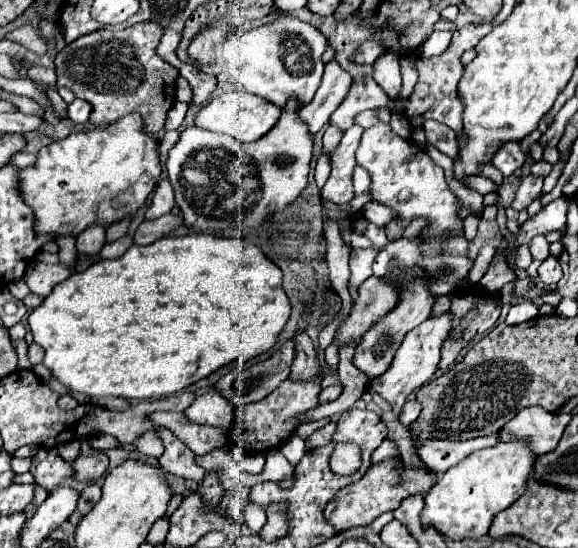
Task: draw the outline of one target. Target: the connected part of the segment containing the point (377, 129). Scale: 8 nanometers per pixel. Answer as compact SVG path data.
M377 123L377 125L373 125L373 127L363 131L361 143L359 143L359 149L357 149L357 163L371 173L373 199L383 203L383 205L389 205L391 209L395 209L399 213L399 217L385 227L389 239L399 239L403 229L413 219L425 217L431 225L425 227L421 231L421 235L419 235L423 239L421 245L419 245L423 255L467 255L467 239L463 235L463 221L457 217L457 209L461 207L461 203L453 195L453 191L449 189L449 185L445 181L445 175L443 175L443 169L439 165L435 165L433 159L421 147L417 147L415 143L395 135L393 129L389 127L389 123Z

